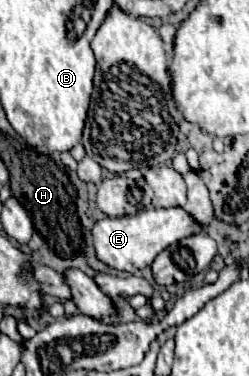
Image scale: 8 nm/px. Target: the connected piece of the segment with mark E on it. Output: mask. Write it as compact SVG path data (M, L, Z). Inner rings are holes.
M166 208L166 210L140 210L134 216L98 220L92 228L92 238L96 258L100 262L122 272L132 272L134 268L150 266L156 254L162 252L166 246L182 238L188 238L196 232L202 232L202 226L198 226L190 218L190 214L186 214L184 208Z

